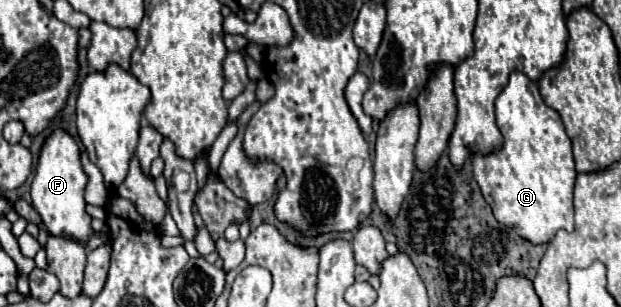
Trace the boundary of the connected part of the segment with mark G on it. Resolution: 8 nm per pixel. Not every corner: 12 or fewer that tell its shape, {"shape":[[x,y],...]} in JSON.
{"shape":[[512,72],[504,146],[472,158],[496,220],[532,244],[574,230],[562,118]]}

